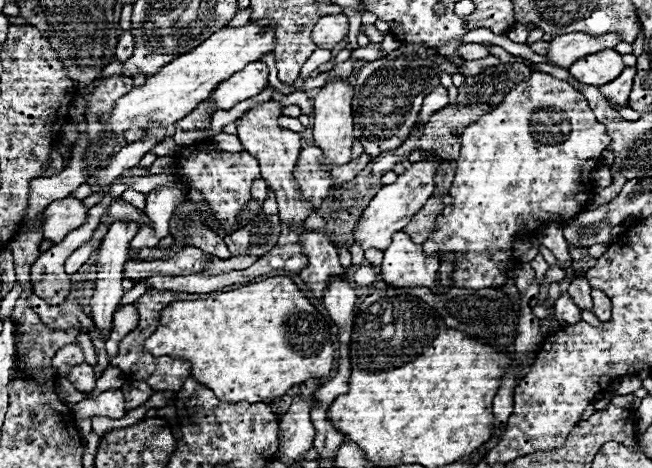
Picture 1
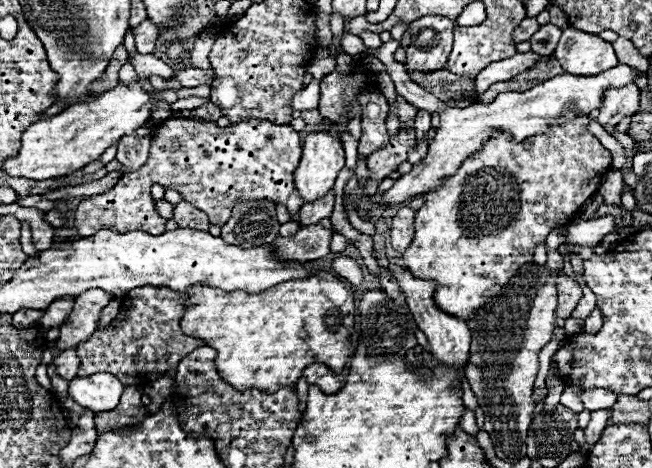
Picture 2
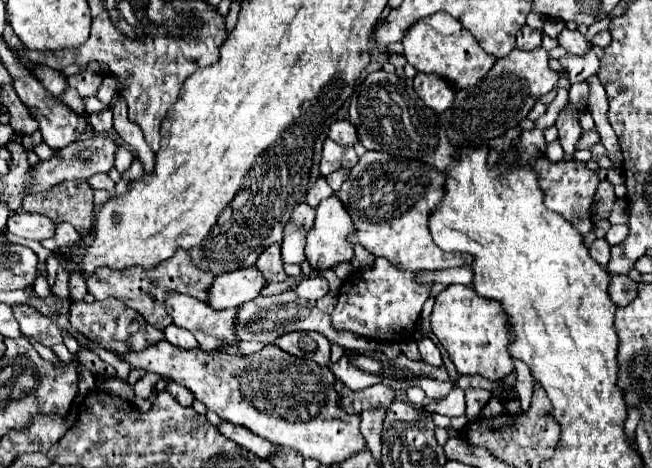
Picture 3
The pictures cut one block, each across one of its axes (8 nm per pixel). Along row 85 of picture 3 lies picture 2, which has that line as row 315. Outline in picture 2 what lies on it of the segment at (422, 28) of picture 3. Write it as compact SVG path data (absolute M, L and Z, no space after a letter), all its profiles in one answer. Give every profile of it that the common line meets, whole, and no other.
M588 116L566 120L546 134L514 142L506 134L494 134L488 146L468 156L458 174L448 176L438 188L426 192L424 206L416 212L414 240L404 252L406 268L418 280L434 282L434 302L446 314L472 320L474 312L490 302L516 270L532 260L534 248L556 226L570 224L580 206L598 190L602 176L610 168L610 152L586 128Z

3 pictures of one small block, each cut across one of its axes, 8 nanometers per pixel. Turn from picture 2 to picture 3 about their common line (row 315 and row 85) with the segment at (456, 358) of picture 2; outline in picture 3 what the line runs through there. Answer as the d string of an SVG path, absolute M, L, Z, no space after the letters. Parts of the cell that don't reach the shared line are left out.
M422 72L414 76L414 90L422 98L422 102L436 114L442 114L446 108L450 108L456 94L456 90L450 84L446 84L440 76Z

